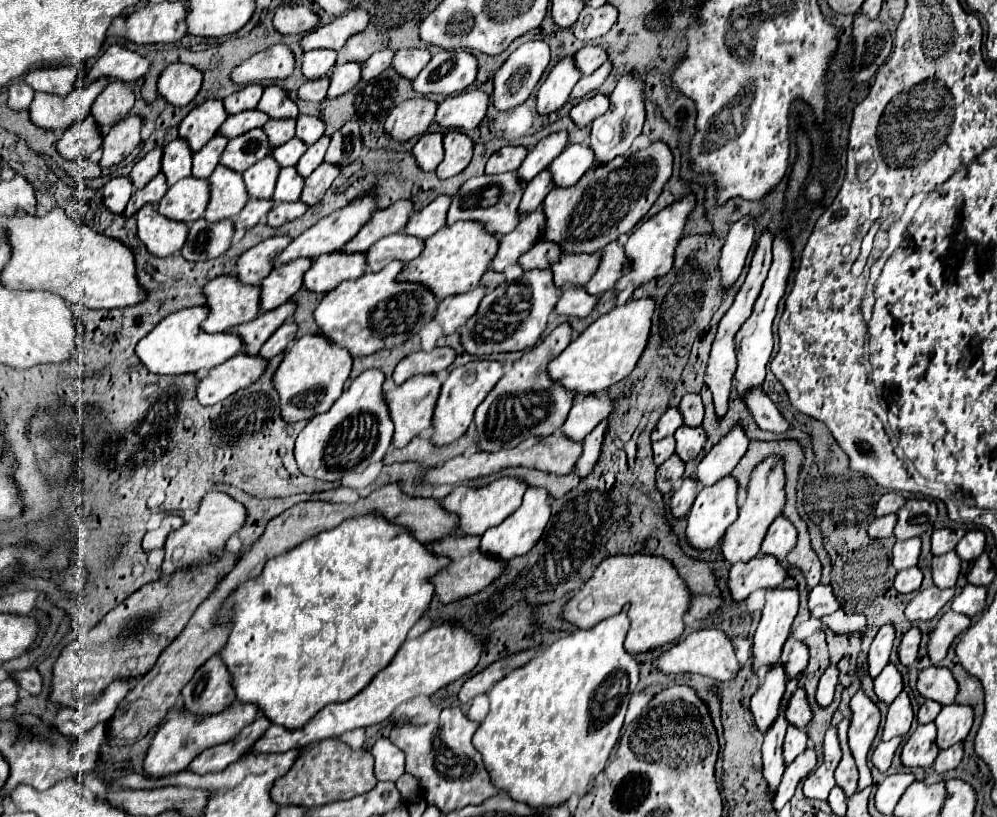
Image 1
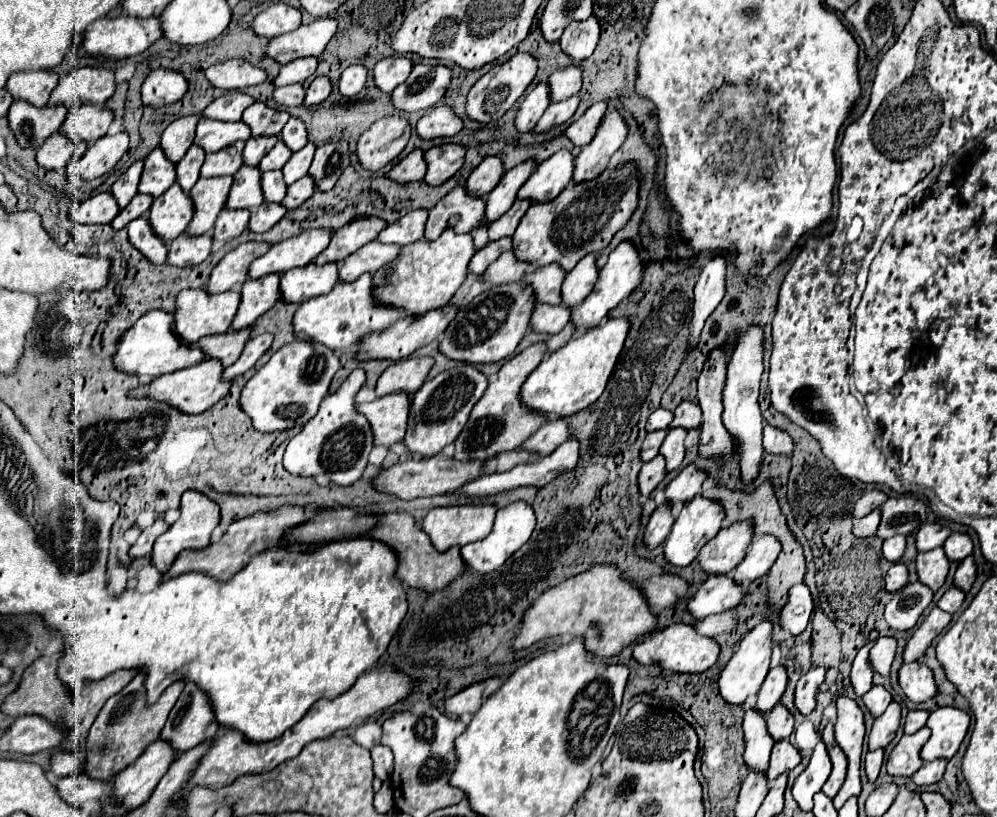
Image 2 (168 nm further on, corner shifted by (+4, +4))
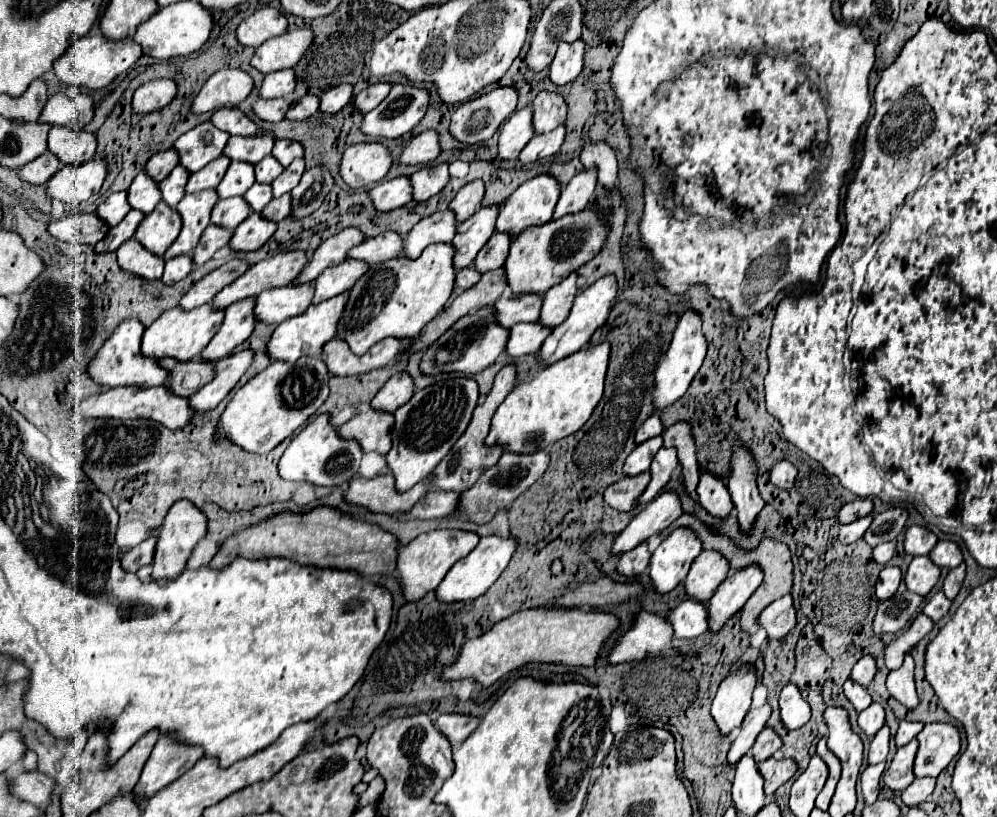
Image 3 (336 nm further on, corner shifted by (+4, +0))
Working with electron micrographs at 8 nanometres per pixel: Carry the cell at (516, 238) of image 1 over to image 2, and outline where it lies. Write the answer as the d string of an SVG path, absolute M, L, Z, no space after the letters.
M505 236L505 238L499 238L499 240L495 240L495 242L489 242L489 244L487 244L485 248L481 248L481 250L473 256L473 260L469 262L471 272L473 272L473 274L483 274L483 272L489 268L489 264L499 258L501 252L511 250L511 248L513 248L511 236Z

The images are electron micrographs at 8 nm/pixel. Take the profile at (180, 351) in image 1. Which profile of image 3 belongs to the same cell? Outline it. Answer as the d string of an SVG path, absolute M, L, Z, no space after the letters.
M129 318L123 320L115 332L103 342L103 346L99 348L99 352L91 358L91 362L87 364L87 374L91 376L91 380L95 380L99 386L105 388L117 388L117 386L139 386L139 388L153 388L153 386L161 386L165 384L169 372L159 368L157 360L145 358L141 354L141 336L143 336L145 328L139 320Z

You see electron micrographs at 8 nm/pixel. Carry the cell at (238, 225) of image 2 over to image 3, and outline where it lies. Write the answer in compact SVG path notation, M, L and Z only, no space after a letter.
M209 224L209 226L205 228L205 232L203 232L203 236L201 236L199 244L197 244L197 248L193 250L193 264L195 264L195 266L201 266L201 264L205 264L207 260L211 260L213 254L229 242L231 234L233 234L233 232L229 232L229 230L225 230L225 228L219 228L219 226Z

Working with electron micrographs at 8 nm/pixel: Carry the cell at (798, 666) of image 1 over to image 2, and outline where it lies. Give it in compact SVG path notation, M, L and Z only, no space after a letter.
M783 664L771 668L769 674L767 674L767 678L765 678L765 682L763 682L763 686L761 686L761 690L759 690L757 710L769 712L781 700L787 682L789 682L789 676L787 676Z

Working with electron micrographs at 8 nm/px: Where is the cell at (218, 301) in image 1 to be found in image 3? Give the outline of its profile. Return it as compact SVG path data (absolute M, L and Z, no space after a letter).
M211 304L199 306L195 310L183 312L179 306L171 308L169 312L165 312L161 318L157 318L143 334L143 342L141 342L141 354L145 358L175 358L179 362L187 362L195 356L199 356L199 352L209 344L211 336L217 332L217 328L223 322L223 312L213 312Z

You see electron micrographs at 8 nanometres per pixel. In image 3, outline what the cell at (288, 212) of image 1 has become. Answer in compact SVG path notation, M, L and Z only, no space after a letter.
M251 214L243 224L233 232L233 238L229 242L231 250L235 252L253 252L259 250L277 230L275 222L269 222L261 218L261 214Z

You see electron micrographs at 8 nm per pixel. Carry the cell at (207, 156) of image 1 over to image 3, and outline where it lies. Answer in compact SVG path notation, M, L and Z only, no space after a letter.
M177 166L163 182L159 182L161 198L165 204L169 204L169 208L175 208L179 204L179 200L185 196L187 178L189 178L189 172L185 172L185 168Z

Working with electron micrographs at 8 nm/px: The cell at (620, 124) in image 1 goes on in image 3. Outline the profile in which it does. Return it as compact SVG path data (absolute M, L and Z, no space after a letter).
M583 170L569 182L569 186L561 190L561 198L557 202L553 218L557 220L565 214L581 212L589 204L589 196L593 194L593 190L595 190L595 170L589 172Z

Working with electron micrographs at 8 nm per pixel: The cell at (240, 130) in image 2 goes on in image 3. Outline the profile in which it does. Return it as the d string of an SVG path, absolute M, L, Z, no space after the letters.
M201 122L193 130L185 132L175 144L175 152L179 154L179 166L189 170L191 174L213 162L221 156L229 136L213 126L213 122Z

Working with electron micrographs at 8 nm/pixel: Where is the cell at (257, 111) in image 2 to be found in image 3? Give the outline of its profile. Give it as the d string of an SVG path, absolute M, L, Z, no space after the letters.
M265 132L263 136L251 136L251 138L231 136L225 146L223 156L227 156L229 160L257 164L259 160L271 154L273 144L275 144L275 136L271 132Z

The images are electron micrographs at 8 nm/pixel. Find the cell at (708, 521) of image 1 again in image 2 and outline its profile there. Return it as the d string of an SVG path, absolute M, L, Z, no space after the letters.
M695 496L689 504L685 504L685 508L681 510L681 514L677 516L677 520L671 528L671 534L667 536L665 558L675 566L687 566L691 560L697 558L697 552L709 540L713 540L713 536L717 536L717 532L721 530L721 524L723 524L723 516L725 516L725 508L721 506L719 500Z

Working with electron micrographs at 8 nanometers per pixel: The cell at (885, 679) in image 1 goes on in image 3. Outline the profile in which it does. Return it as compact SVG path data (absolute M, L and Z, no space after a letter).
M873 702L869 708L865 708L861 714L859 714L859 728L869 736L873 738L875 732L879 732L885 724L885 710L881 704Z

